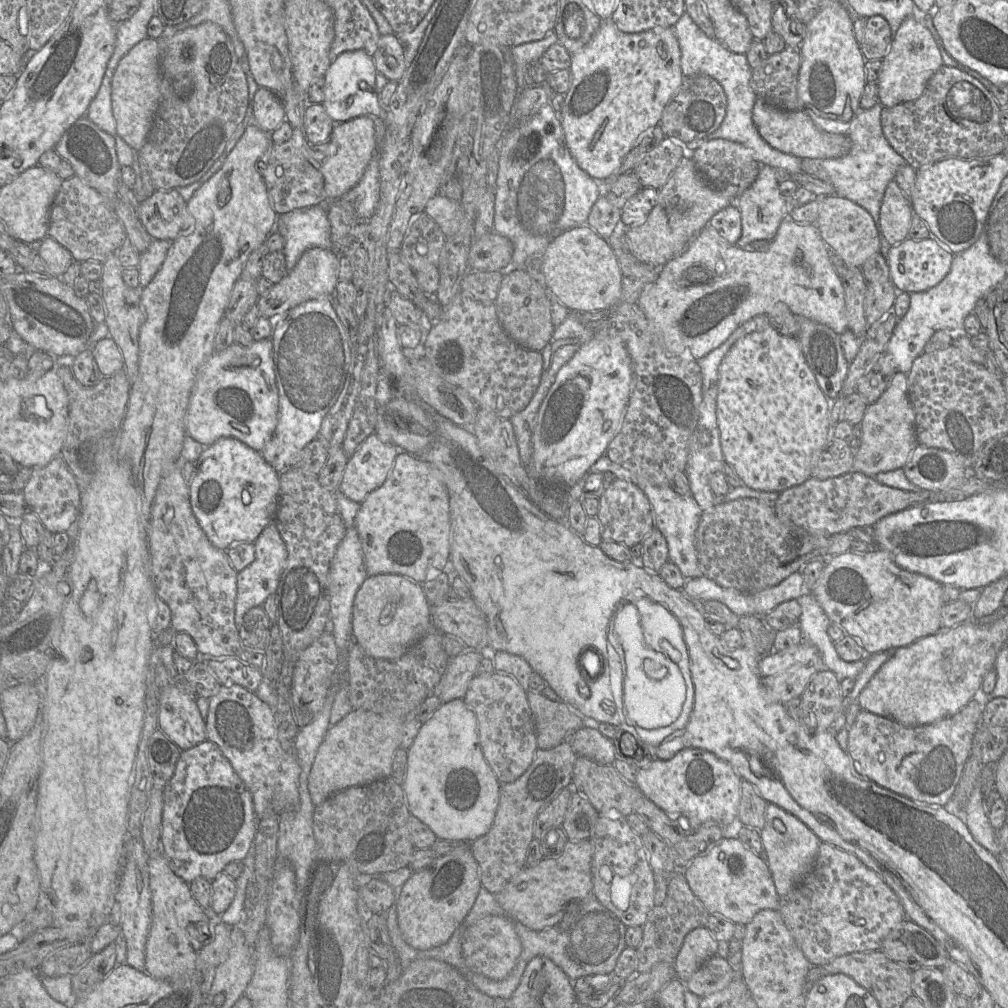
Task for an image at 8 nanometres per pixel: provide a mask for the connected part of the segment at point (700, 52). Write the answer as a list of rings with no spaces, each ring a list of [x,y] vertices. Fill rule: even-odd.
[[[685,12],[677,21],[673,30],[681,50],[681,71],[684,78],[707,75],[714,78],[723,87],[726,99],[726,115],[720,127],[704,138],[695,139],[685,146],[685,151],[693,153],[699,146],[713,139],[726,139],[737,142],[750,149],[761,165],[779,168],[795,175],[802,171],[801,160],[790,154],[771,147],[759,134],[753,122],[753,107],[757,96],[751,87],[752,70],[745,54],[727,49],[719,41],[709,38]]]

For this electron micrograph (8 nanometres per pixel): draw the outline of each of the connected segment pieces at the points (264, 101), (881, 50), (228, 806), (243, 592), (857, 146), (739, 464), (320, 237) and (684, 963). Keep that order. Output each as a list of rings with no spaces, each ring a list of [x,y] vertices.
[[[259,87],[254,97],[254,123],[265,132],[272,133],[285,120],[282,100],[273,91]]]
[[[880,15],[866,19],[864,38],[860,50],[866,61],[882,60],[893,40],[888,22]]]
[[[206,739],[182,751],[176,770],[164,788],[161,852],[171,869],[190,884],[198,877],[210,881],[224,873],[230,862],[242,861],[251,850],[257,832],[257,817],[250,791],[216,744]]]
[[[275,521],[268,524],[260,533],[255,545],[254,561],[237,574],[237,598],[235,623],[240,627],[249,609],[263,605],[267,597],[276,593],[281,574],[287,561],[287,547],[277,528]]]
[[[877,103],[870,109],[860,109],[847,133],[852,142],[850,152],[842,158],[819,161],[829,176],[834,193],[864,208],[872,216],[878,228],[885,190],[888,184],[895,179],[897,169],[907,163],[902,156],[895,152],[884,136],[881,126],[883,108],[880,103]]]
[[[769,326],[739,338],[723,359],[719,368],[719,384],[717,396],[717,420],[720,432],[721,449],[724,460],[731,465],[743,480],[744,485],[757,491],[781,493],[786,489],[800,485],[811,477],[812,460],[814,454],[828,439],[828,408],[830,401],[820,390],[816,379],[809,368],[796,336],[786,336]]]
[[[325,205],[295,209],[277,216],[275,231],[285,240],[283,254],[288,272],[307,249],[331,249],[330,223]]]
[[[707,927],[691,930],[685,936],[674,962],[676,978],[686,983],[706,960],[717,955],[717,949],[718,941]]]

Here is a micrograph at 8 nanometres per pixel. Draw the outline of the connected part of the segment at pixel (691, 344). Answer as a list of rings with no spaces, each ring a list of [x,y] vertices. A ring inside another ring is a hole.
[[[789,217],[784,219],[780,224],[774,239],[771,241],[769,248],[766,251],[749,252],[743,248],[731,245],[726,242],[718,232],[706,225],[689,243],[689,245],[680,254],[667,262],[661,269],[661,272],[655,282],[648,285],[641,293],[638,304],[645,313],[647,319],[656,328],[658,335],[662,339],[663,345],[667,352],[679,356],[689,356],[694,360],[699,360],[706,354],[722,345],[728,337],[744,322],[756,315],[768,314],[771,308],[777,303],[783,303],[794,314],[813,320],[830,327],[838,335],[848,329],[848,322],[845,311],[845,297],[842,280],[836,273],[830,259],[830,249],[823,241],[820,232],[815,224],[799,224],[791,220]],[[800,257],[801,261],[796,262],[796,258]],[[695,268],[698,271],[692,271],[688,277],[698,278],[702,275],[694,273],[702,273],[707,277],[705,282],[690,282],[686,277],[688,270]]]

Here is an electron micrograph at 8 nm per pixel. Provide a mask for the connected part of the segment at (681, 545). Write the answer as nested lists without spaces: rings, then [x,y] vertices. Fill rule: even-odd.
[[[641,485],[640,490],[647,496],[654,517],[655,528],[665,537],[668,559],[675,564],[686,580],[703,576],[696,551],[696,530],[703,510],[690,496],[681,496],[670,486]]]

